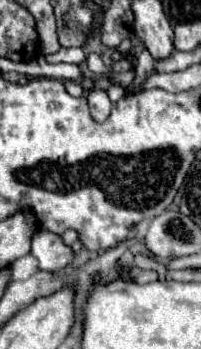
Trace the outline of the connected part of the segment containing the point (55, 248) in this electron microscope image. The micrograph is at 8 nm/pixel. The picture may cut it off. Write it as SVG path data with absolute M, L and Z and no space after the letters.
M37 231L35 237L33 237L33 243L31 243L31 255L39 261L39 269L41 271L59 271L63 267L67 267L71 261L73 261L73 251L63 243L63 239L59 235L51 235L49 231Z

